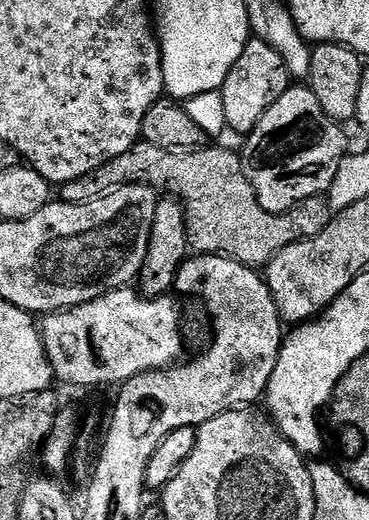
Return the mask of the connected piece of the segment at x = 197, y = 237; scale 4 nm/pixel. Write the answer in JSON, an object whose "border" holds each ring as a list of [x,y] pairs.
{"border":[[[137,142],[130,150],[126,150],[126,154],[118,154],[118,158],[110,158],[110,162],[98,166],[98,170],[90,170],[90,174],[82,174],[82,178],[74,178],[70,182],[59,185],[59,199],[65,204],[85,204],[127,184],[147,184],[149,188],[155,188],[157,193],[167,194],[183,204],[188,247],[193,253],[206,256],[229,256],[230,259],[257,270],[268,265],[279,252],[286,250],[286,246],[299,240],[314,238],[322,234],[326,226],[330,226],[334,213],[324,196],[306,198],[289,212],[262,210],[254,186],[248,180],[248,173],[244,170],[243,159],[237,153],[235,156],[228,148],[208,147],[163,148]]]}

